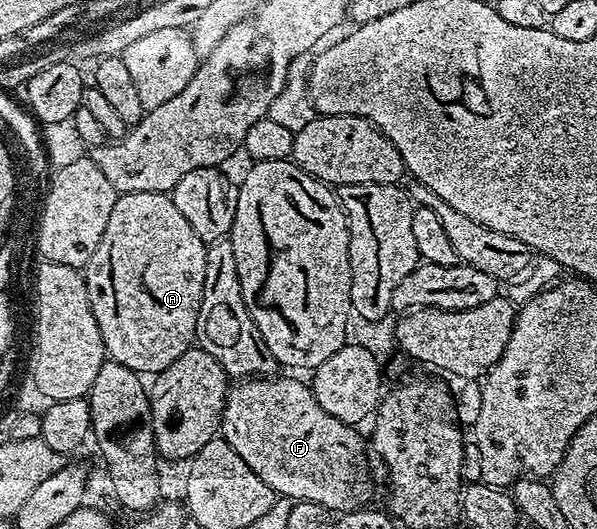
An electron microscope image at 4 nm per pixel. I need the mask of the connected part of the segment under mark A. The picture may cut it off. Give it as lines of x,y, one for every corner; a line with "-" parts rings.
138,191
117,196
102,243
98,243
98,251
94,251
83,270
90,307
102,335
104,352
111,360
141,375
157,375
194,345
202,283
206,283
207,250
206,242
194,235
194,227
186,223
169,194

